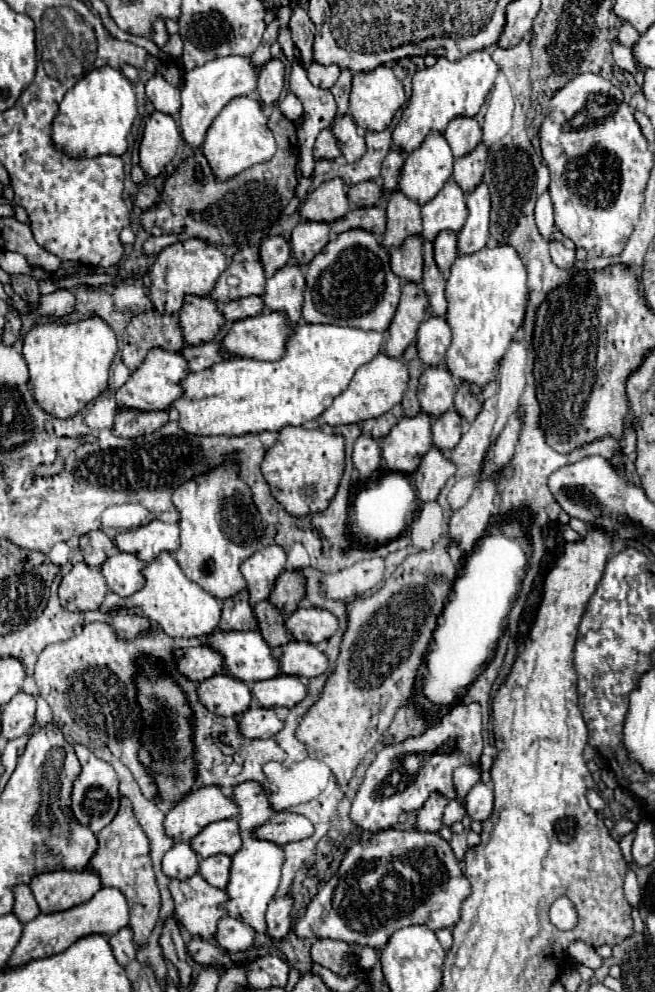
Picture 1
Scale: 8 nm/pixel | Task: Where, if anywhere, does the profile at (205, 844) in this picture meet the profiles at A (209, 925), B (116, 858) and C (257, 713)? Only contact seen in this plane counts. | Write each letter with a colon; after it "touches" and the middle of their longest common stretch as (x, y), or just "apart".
A: apart
B: apart
C: apart

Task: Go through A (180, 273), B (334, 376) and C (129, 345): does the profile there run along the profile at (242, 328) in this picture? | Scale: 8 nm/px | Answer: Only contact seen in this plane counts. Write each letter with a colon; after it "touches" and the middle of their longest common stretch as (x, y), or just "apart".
A: apart
B: touches (266, 360)
C: apart

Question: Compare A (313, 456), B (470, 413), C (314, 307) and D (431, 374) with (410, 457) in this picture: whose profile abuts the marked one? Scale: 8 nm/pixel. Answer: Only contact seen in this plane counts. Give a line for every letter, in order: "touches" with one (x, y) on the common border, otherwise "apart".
A: apart
B: apart
C: apart
D: touches (428, 414)

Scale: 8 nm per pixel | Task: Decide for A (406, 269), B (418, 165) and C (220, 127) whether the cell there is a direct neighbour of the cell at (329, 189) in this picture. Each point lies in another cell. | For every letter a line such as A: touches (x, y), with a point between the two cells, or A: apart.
A: apart
B: apart
C: apart

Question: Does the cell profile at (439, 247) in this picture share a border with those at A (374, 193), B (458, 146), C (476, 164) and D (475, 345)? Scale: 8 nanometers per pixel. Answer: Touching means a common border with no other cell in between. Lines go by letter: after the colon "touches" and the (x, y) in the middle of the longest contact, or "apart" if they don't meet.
A: apart
B: apart
C: apart
D: touches (452, 265)

